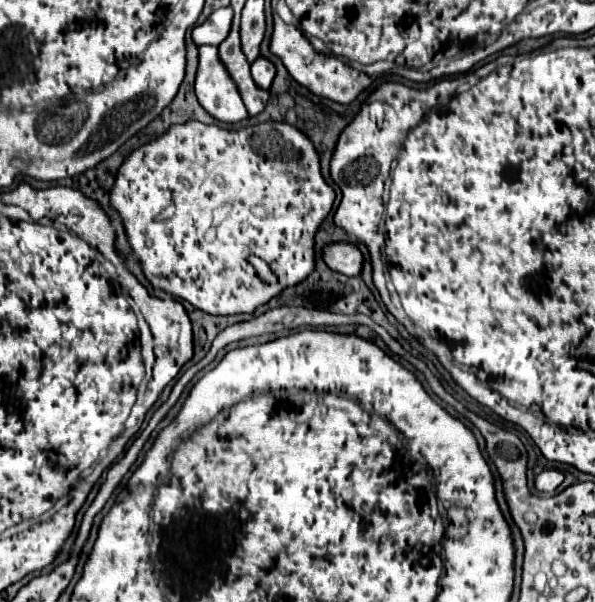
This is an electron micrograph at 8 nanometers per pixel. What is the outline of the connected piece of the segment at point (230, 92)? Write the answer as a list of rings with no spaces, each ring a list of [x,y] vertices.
[[[216,46],[198,48],[198,72],[194,84],[200,106],[216,120],[234,124],[248,116],[234,80],[218,58]]]

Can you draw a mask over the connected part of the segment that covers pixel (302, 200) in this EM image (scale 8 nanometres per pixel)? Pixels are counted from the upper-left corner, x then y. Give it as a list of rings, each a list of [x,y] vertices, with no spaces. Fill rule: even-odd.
[[[190,120],[182,126],[172,126],[168,132],[164,132],[160,138],[156,138],[150,144],[144,144],[136,152],[132,152],[124,164],[118,170],[118,178],[114,184],[114,190],[110,194],[112,206],[120,212],[124,218],[126,234],[130,240],[132,250],[136,252],[138,260],[142,262],[142,270],[146,278],[152,282],[152,286],[170,292],[176,298],[188,300],[192,306],[208,312],[208,314],[240,314],[240,312],[254,312],[260,304],[266,304],[270,298],[280,294],[286,286],[302,282],[312,270],[314,270],[314,234],[320,226],[320,222],[326,218],[326,214],[332,208],[334,202],[334,190],[324,182],[320,174],[320,160],[314,152],[312,142],[294,126],[290,124],[278,124],[278,122],[264,122],[252,128],[242,130],[224,130],[218,126],[206,126],[202,122]],[[248,256],[258,256],[266,260],[270,270],[276,274],[276,284],[266,284],[256,276],[256,270],[246,262]]]

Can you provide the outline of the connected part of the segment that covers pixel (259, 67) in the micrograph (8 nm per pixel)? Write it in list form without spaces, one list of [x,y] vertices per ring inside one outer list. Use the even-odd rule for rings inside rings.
[[[262,56],[252,64],[252,78],[256,80],[256,86],[260,86],[264,90],[270,88],[272,80],[274,80],[274,74],[276,74],[274,64],[270,60],[262,58]]]

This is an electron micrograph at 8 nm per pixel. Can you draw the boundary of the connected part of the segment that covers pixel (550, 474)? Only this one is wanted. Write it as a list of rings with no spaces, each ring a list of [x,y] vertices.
[[[546,470],[546,472],[536,476],[534,486],[540,492],[554,492],[562,484],[562,480],[564,480],[564,476],[558,470]]]

